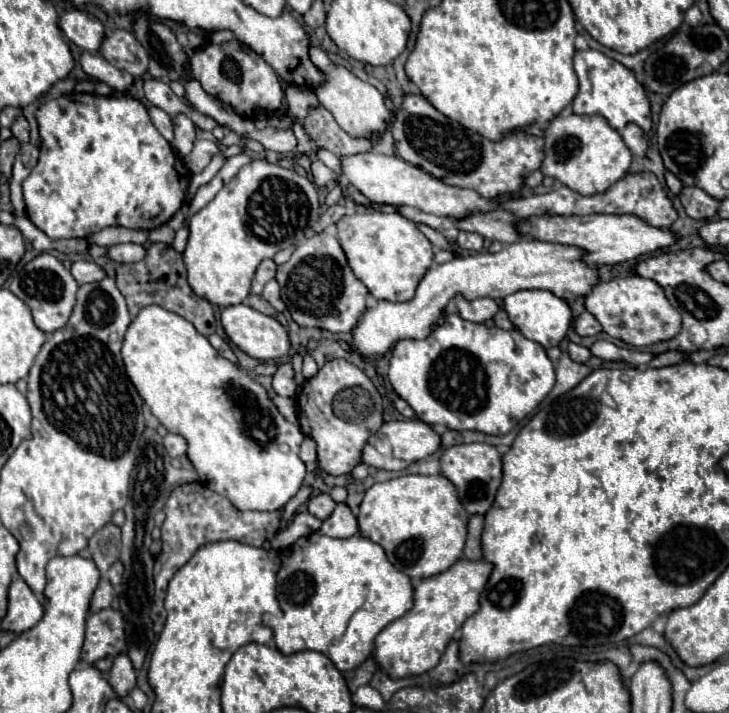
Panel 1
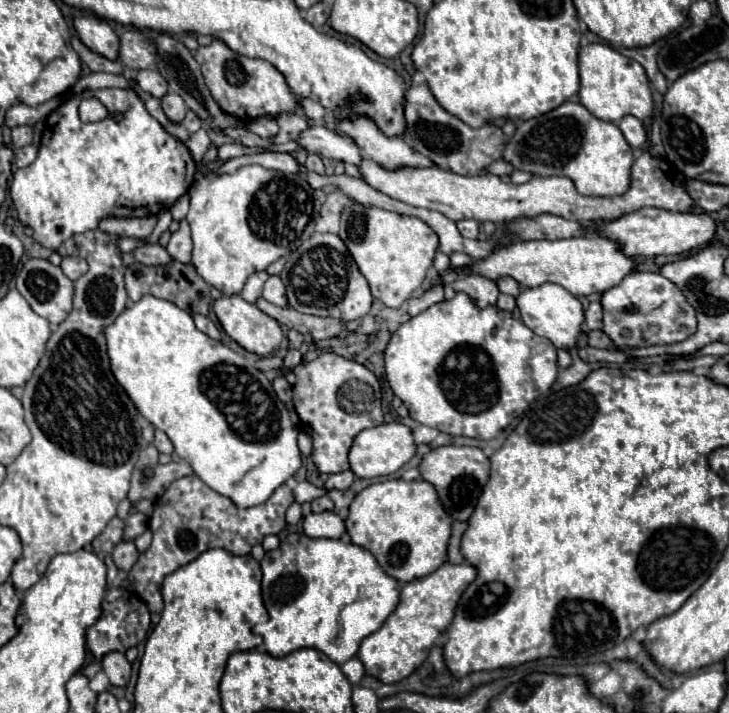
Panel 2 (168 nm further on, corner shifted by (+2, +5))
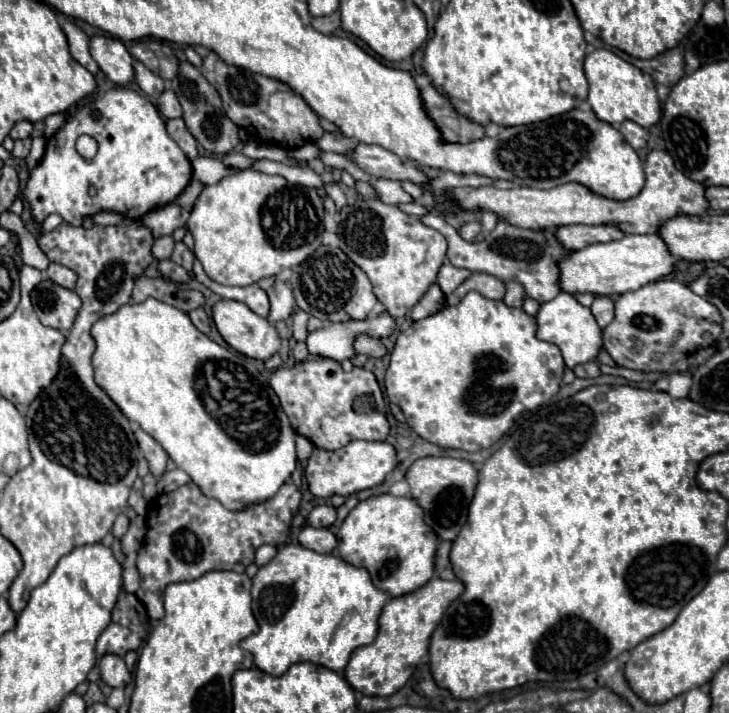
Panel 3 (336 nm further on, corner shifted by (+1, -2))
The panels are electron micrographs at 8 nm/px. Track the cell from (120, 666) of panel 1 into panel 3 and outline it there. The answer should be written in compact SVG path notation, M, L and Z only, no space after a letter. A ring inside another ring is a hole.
M112 654L102 656L98 666L100 666L102 680L112 688L124 688L132 680L132 676L120 656L112 656Z

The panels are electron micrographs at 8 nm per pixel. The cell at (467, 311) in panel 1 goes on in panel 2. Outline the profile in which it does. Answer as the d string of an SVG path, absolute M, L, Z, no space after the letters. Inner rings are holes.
M471 273L471 275L465 275L465 277L459 277L451 283L451 287L459 293L467 293L475 305L479 305L481 309L489 307L489 305L495 305L497 301L497 295L499 295L499 289L497 289L497 283L477 275L477 273Z

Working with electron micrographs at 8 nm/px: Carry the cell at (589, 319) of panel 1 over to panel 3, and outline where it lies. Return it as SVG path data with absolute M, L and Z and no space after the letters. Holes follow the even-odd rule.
M598 296L590 306L590 310L596 316L600 328L606 328L614 320L614 300L608 296Z

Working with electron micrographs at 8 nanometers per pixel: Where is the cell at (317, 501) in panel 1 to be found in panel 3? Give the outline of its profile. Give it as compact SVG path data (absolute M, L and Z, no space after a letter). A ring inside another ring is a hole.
M316 506L310 516L308 516L308 524L314 528L330 528L336 520L336 508L334 506Z

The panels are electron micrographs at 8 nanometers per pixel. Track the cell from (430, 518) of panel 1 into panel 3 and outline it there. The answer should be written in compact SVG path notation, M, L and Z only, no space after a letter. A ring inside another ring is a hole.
M390 494L362 500L342 522L338 534L338 556L370 572L376 588L390 596L404 596L424 586L434 574L434 552L438 538L424 524L424 512L414 498L396 498Z

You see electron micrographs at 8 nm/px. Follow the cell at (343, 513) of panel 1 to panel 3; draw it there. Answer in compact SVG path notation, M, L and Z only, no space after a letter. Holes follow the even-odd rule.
M312 526L302 528L302 532L298 534L298 542L304 548L320 552L320 554L332 552L336 548L336 544L338 544L336 536L328 528L312 528Z

